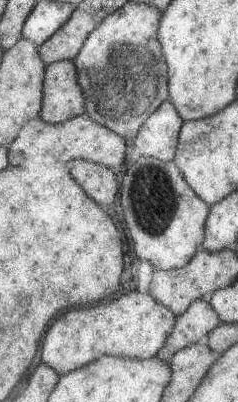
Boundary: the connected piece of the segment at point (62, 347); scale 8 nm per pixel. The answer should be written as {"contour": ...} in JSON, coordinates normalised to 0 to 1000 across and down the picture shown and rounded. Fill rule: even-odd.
{"contour":[[[563,719],[492,744],[471,739],[399,759],[303,769],[286,779],[269,779],[193,823],[185,848],[176,848],[176,868],[168,868],[168,888],[176,888],[176,903],[214,913],[248,938],[382,898],[408,896],[433,883],[609,896],[647,888],[672,873],[702,833],[714,833],[731,806],[735,784],[714,769],[647,749],[618,729],[597,731]]]}

